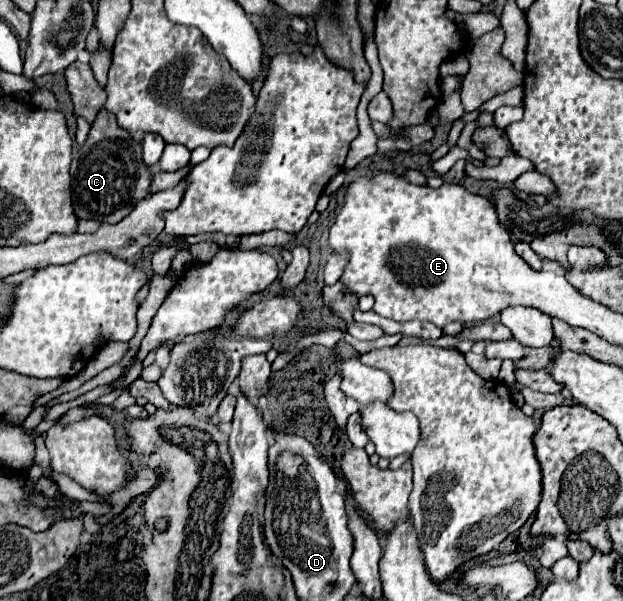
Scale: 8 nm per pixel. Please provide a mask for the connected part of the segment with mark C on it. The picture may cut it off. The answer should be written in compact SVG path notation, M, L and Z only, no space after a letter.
M100 109L90 127L90 135L72 159L72 201L80 219L98 219L104 223L122 221L134 207L150 195L152 171L142 161L142 143L134 141L130 131L116 123L116 117Z

